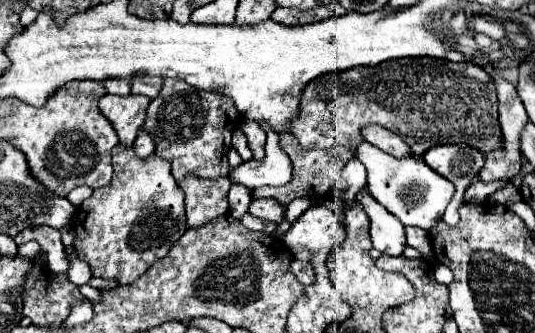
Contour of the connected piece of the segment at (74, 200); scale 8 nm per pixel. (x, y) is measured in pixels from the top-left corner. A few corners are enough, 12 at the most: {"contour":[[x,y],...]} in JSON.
{"contour":[[76,187],[68,193],[74,207],[80,207],[90,195],[90,187]]}

